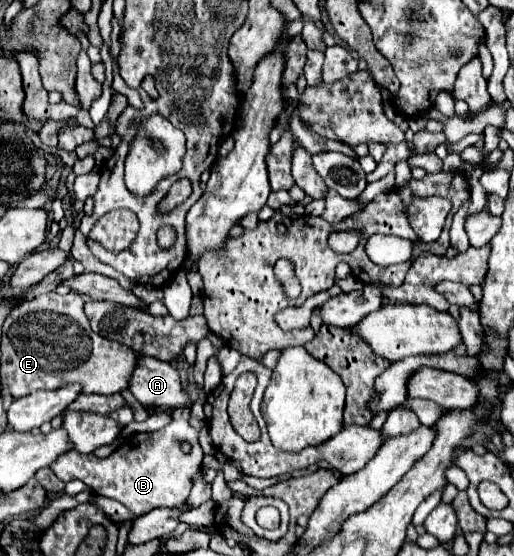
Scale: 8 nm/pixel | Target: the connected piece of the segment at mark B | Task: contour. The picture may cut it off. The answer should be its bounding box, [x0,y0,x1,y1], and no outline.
[51,408,204,516]

